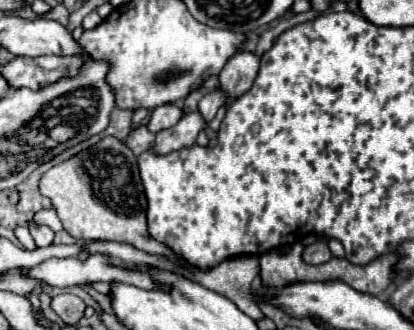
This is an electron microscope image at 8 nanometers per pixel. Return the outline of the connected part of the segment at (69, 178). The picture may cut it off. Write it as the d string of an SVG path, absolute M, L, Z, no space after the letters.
M105 137L91 149L85 149L79 155L51 167L43 175L39 191L51 199L65 231L77 241L105 239L127 243L149 255L159 255L183 267L191 267L185 259L171 251L171 247L155 241L149 235L145 211L147 199L137 169L137 157L131 153L131 149L125 147L123 141Z

